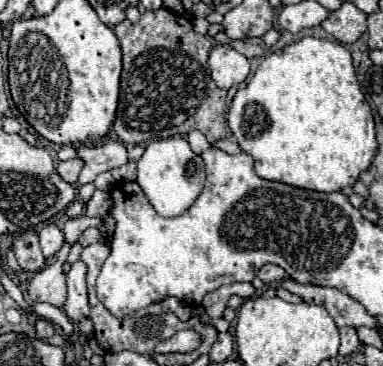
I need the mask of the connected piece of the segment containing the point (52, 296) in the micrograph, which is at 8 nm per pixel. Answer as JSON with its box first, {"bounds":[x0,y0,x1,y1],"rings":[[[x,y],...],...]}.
{"bounds":[28,244,70,306],"rings":[[[64,244],[58,252],[58,260],[52,266],[36,272],[28,280],[28,296],[34,302],[48,302],[52,306],[62,306],[66,300],[66,276],[62,264],[70,254],[70,244]]]}

